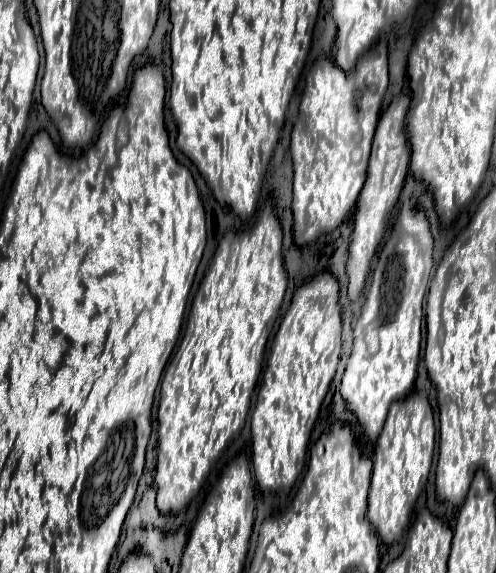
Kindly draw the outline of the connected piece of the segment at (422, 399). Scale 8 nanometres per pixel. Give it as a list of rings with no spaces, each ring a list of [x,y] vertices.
[[[414,392],[406,400],[394,402],[394,406],[390,406],[386,426],[376,442],[372,458],[374,470],[368,496],[368,520],[376,528],[384,544],[394,544],[404,536],[410,524],[412,508],[432,468],[434,444],[436,444],[434,414],[424,392]]]

